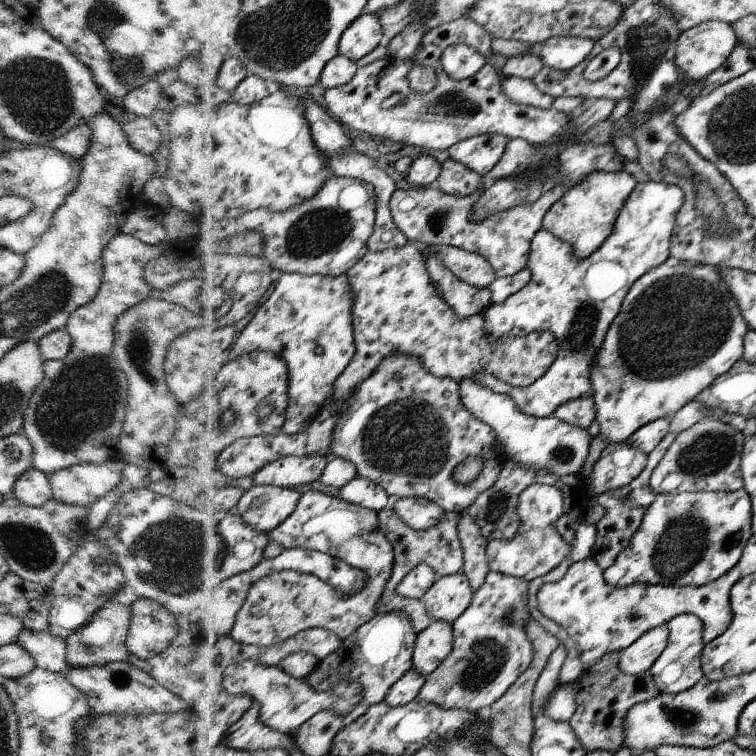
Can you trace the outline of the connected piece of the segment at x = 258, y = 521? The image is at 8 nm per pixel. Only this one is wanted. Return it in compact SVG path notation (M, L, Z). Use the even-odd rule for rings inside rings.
M260 484L246 491L235 511L250 526L271 534L298 510L300 502L298 490Z

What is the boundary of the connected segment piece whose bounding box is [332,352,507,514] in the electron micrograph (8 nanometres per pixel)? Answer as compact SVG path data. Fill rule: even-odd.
M398 352L386 358L376 374L356 388L354 398L346 404L342 420L336 426L336 438L332 444L334 457L348 458L356 463L360 477L370 478L386 488L391 496L403 498L424 497L444 506L446 510L462 513L486 489L495 485L502 467L507 462L506 452L499 442L495 430L477 419L464 408L460 400L459 381L440 378L426 370L418 356ZM468 456L482 458L482 472L472 484L458 484L452 478L452 470Z

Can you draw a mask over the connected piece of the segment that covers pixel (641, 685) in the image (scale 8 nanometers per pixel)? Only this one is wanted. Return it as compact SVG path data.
M621 651L606 654L600 658L600 662L596 662L596 666L585 669L575 684L577 709L569 723L586 752L601 750L615 753L622 748L626 740L624 722L627 721L628 713L636 705L652 700L661 693L650 671L636 676L624 674L619 667L620 654Z

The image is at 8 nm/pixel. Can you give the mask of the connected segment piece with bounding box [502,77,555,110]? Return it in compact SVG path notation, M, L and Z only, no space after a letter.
M506 78L503 82L504 94L507 94L512 102L522 106L533 106L540 110L548 110L555 99L550 94L544 94L534 83L528 79Z

